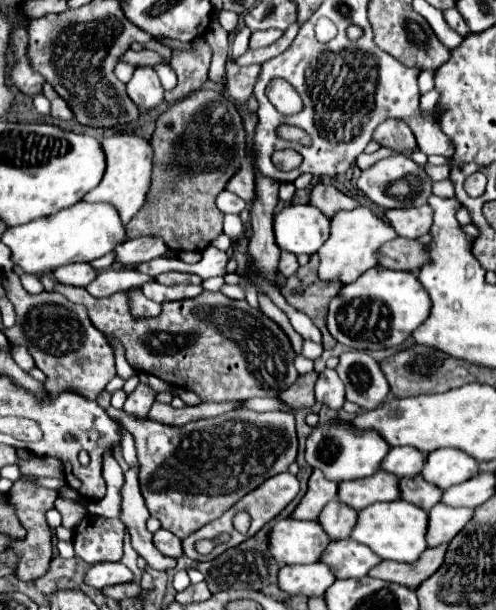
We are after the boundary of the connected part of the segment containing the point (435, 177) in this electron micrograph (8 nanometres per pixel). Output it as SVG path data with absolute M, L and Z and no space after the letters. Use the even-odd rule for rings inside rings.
M448 164L434 166L434 165L425 165L424 169L428 176L434 181L441 181L448 179L450 174L450 166Z

